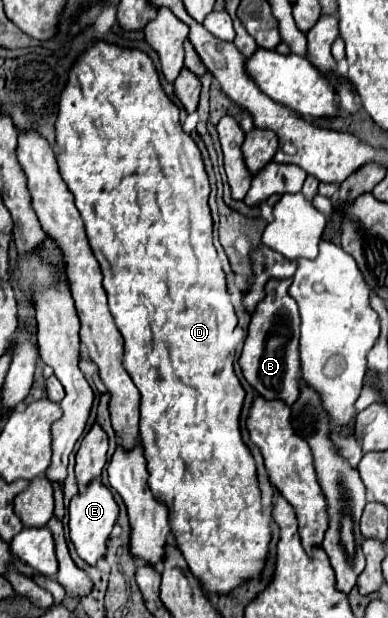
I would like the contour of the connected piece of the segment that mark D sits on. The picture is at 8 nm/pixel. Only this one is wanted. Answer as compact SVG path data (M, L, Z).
M97 41L89 51L85 51L79 61L69 71L69 81L61 93L59 101L59 115L57 115L57 163L59 171L69 187L69 191L75 197L75 207L79 209L83 221L85 221L85 233L87 241L91 245L91 251L95 259L101 265L103 271L103 287L109 297L109 309L115 319L115 325L125 341L125 353L123 353L123 367L131 375L133 383L137 385L141 393L141 421L139 421L139 437L143 445L143 455L147 459L147 471L149 471L149 487L157 501L161 501L169 511L169 527L175 537L177 549L183 553L191 573L201 583L203 591L207 595L229 595L233 589L237 589L243 581L259 579L261 571L265 567L265 559L269 553L269 541L271 541L271 529L269 521L263 513L261 505L261 491L257 483L257 469L255 459L249 451L249 447L241 439L239 431L239 415L245 399L245 391L233 371L233 355L235 355L235 337L233 331L237 327L237 315L233 311L227 287L225 287L225 273L221 269L221 261L217 259L217 251L213 247L213 221L209 213L209 179L203 167L201 151L197 149L195 141L181 129L179 125L179 109L173 105L173 101L163 93L163 87L159 83L157 69L153 61L143 51L131 51L131 49L119 49L115 45Z

